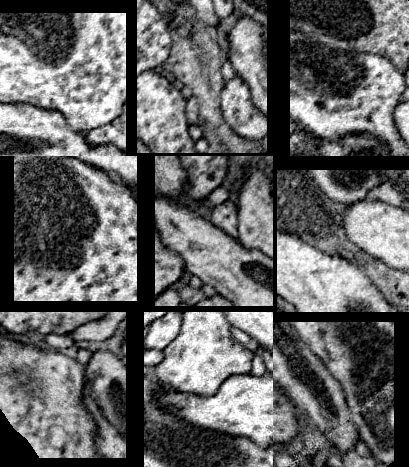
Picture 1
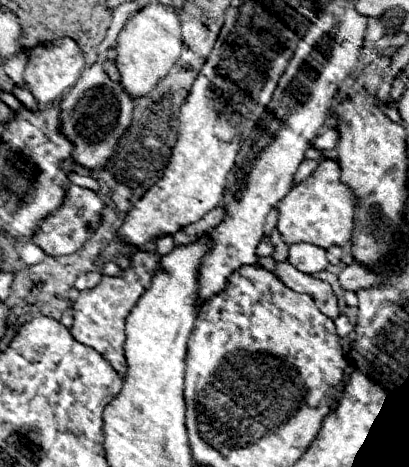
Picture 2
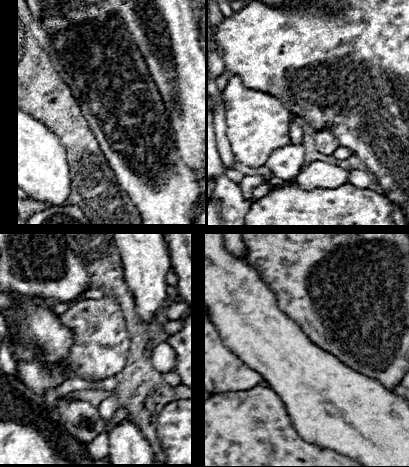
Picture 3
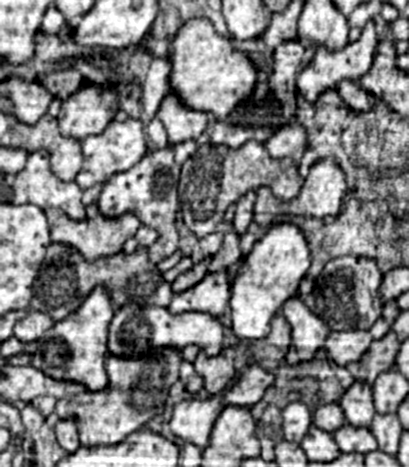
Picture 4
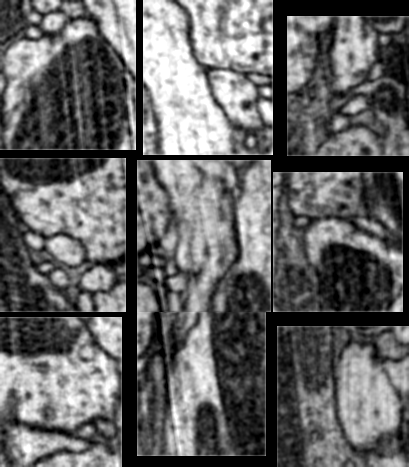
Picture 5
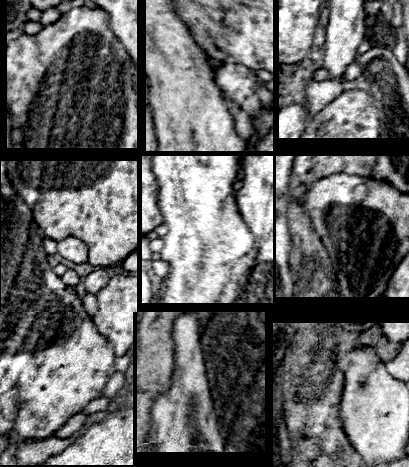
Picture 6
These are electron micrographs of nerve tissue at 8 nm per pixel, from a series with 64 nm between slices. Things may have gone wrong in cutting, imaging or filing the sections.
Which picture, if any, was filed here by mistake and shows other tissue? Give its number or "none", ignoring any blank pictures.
4

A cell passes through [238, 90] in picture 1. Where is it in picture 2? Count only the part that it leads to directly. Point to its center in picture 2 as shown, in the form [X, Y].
[80, 213]

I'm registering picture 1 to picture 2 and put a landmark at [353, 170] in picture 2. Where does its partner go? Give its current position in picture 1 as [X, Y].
[233, 386]

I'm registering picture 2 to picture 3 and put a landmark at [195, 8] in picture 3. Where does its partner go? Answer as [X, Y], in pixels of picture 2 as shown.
[357, 77]

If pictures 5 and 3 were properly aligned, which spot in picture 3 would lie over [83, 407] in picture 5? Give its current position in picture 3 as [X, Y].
[255, 27]

